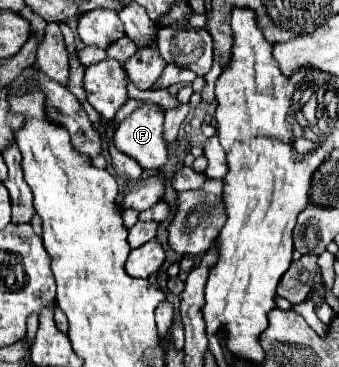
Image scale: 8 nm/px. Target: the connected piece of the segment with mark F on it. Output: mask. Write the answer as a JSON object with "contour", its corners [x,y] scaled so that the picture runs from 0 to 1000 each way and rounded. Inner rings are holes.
{"contour":[[[422,275],[339,357],[339,401],[410,439],[422,460],[469,460],[493,439],[481,308],[469,286]]]}

